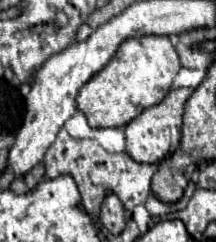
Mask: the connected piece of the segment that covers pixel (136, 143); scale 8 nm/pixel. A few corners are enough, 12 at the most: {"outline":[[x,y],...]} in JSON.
{"outline":[[192,88],[172,90],[126,130],[126,154],[158,164],[180,144]]}

